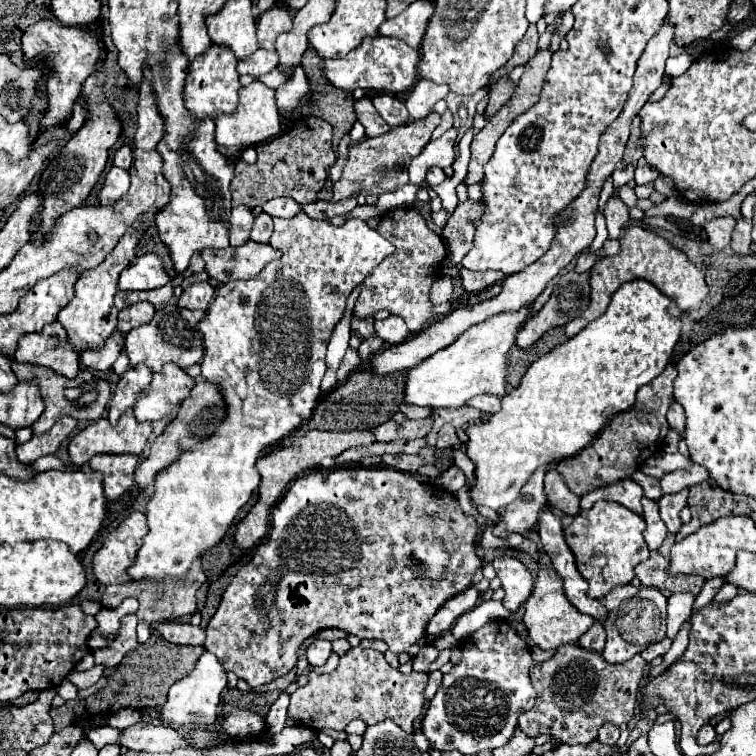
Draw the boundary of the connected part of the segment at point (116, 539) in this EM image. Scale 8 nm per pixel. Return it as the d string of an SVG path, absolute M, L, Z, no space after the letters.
M132 513L106 537L104 545L94 555L94 575L102 585L124 585L132 581L128 567L134 563L146 533L146 515Z

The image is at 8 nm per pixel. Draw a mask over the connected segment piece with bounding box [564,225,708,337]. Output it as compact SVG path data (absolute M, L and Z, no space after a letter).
M630 225L624 233L624 237L620 239L620 253L612 255L612 257L600 257L592 269L590 269L590 305L588 311L584 311L584 315L580 315L580 319L570 321L564 331L568 337L574 337L578 331L582 331L590 321L594 321L596 317L600 317L608 303L612 293L628 281L634 279L646 279L650 283L654 283L664 295L672 297L676 301L676 305L680 307L680 311L690 311L702 305L702 301L708 295L708 287L704 283L704 273L700 269L696 269L696 265L676 247L672 247L672 243L668 243L664 237L660 237L658 233L644 229L640 225Z

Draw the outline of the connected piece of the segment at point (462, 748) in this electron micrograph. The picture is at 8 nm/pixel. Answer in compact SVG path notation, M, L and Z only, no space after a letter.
M490 621L478 631L474 631L468 639L460 643L462 657L460 661L450 669L450 673L444 675L442 685L438 687L436 695L428 703L428 711L422 719L422 733L430 743L430 749L438 751L450 751L458 749L462 755L476 755L480 751L492 751L496 747L506 745L516 729L518 717L534 707L536 691L530 683L528 671L536 661L532 659L528 645L524 639L516 635L516 631L506 621Z

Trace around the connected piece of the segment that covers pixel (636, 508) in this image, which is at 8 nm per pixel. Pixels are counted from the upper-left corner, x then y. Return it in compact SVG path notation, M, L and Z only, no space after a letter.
M622 479L622 481L616 481L612 485L606 485L606 487L600 487L592 493L586 493L580 501L580 507L582 509L590 509L596 501L614 501L614 503L620 503L624 505L626 509L642 515L642 505L640 505L640 499L642 499L642 487L638 483L634 483L632 479Z

